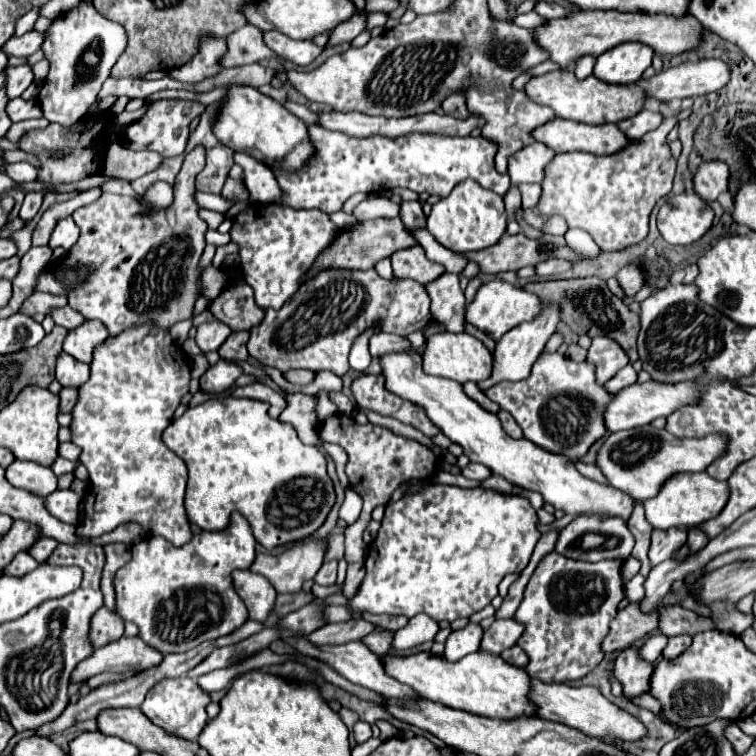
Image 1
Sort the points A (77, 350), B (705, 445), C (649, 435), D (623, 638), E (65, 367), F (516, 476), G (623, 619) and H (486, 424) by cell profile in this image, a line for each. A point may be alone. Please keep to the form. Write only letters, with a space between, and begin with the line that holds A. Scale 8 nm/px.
A
B C
D G
E
F H

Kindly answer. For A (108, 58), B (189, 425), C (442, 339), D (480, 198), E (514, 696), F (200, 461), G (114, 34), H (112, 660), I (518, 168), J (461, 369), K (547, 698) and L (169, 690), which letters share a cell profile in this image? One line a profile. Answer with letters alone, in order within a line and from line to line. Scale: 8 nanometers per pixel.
A G
B F
C J
D
E
H
I
K
L

